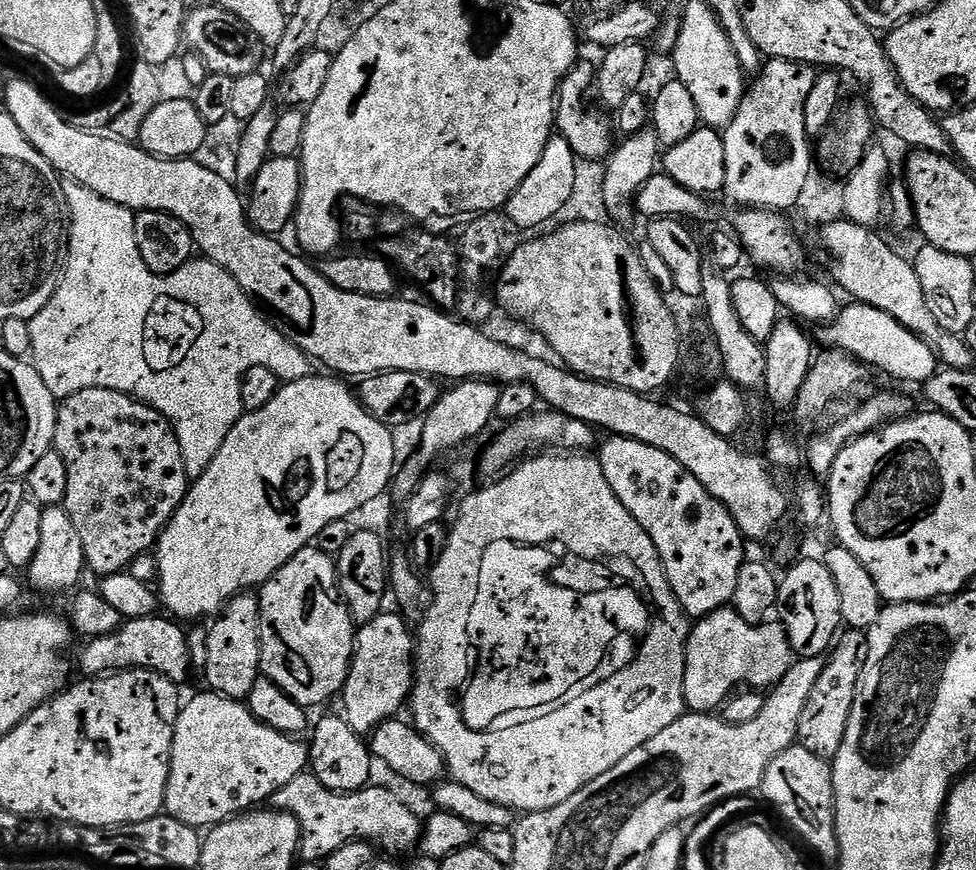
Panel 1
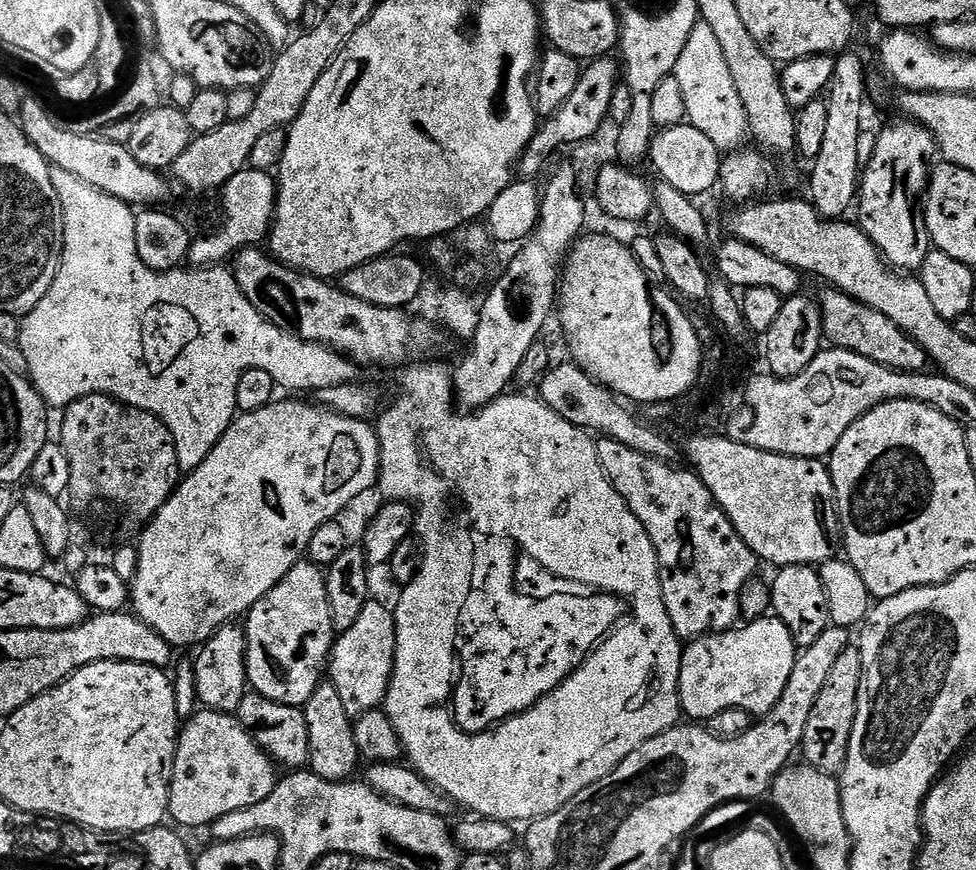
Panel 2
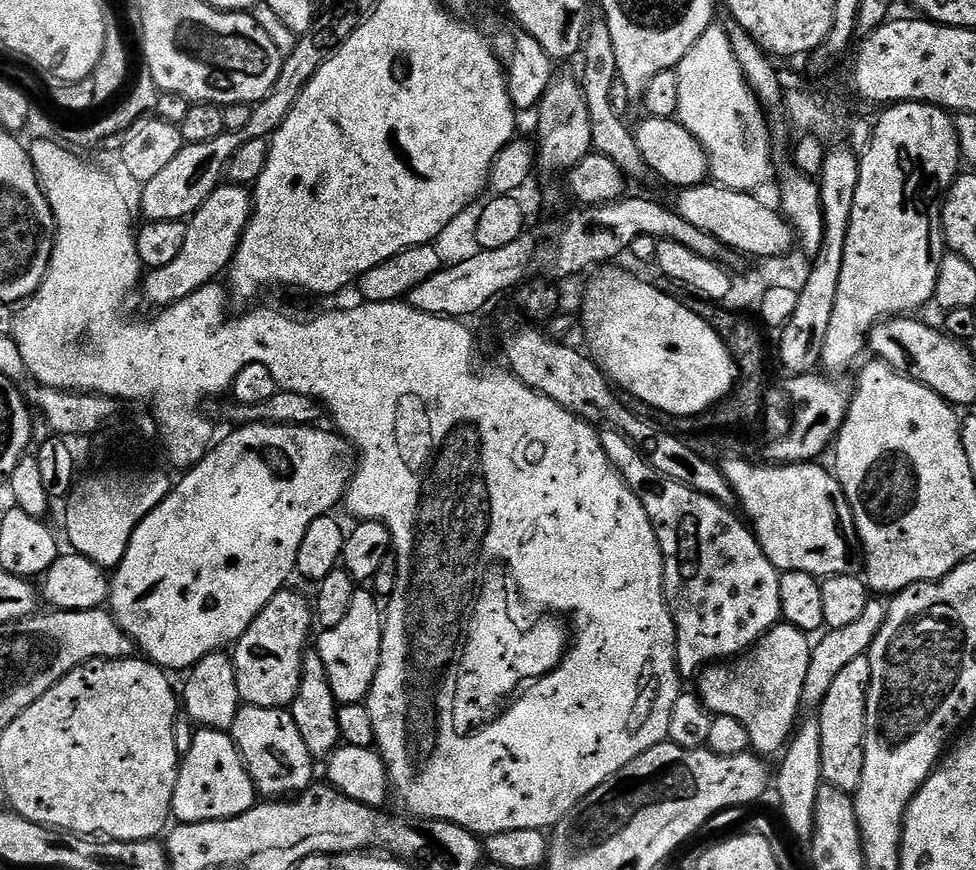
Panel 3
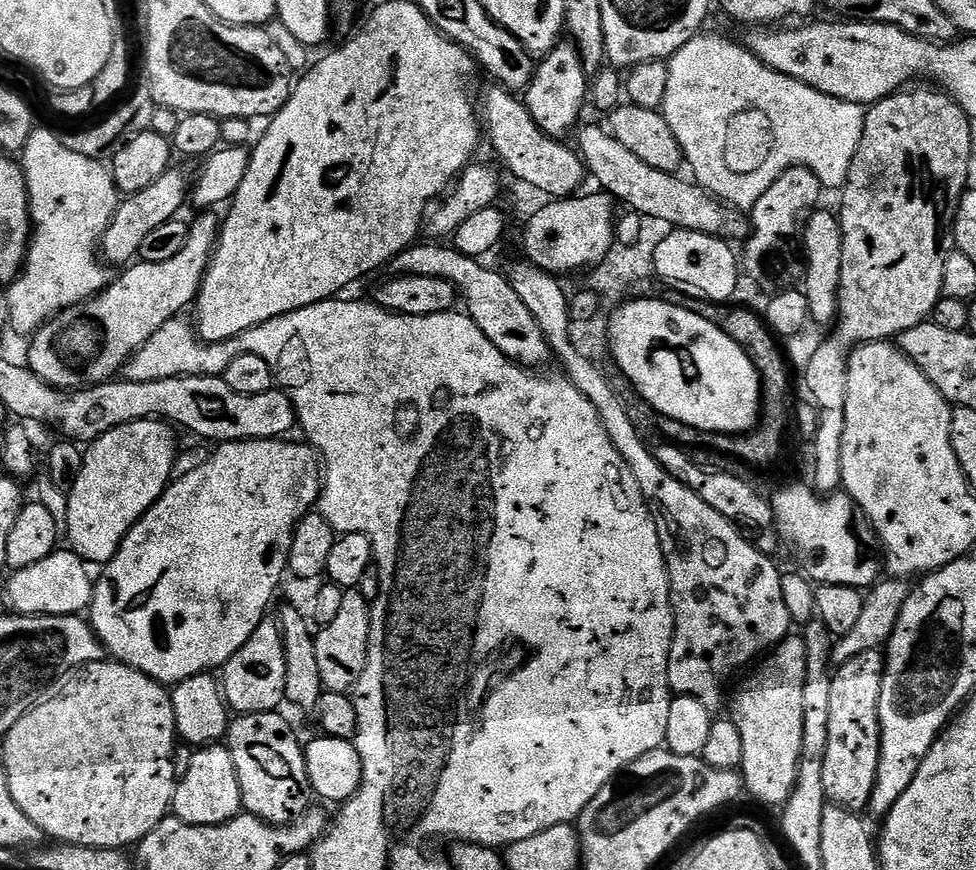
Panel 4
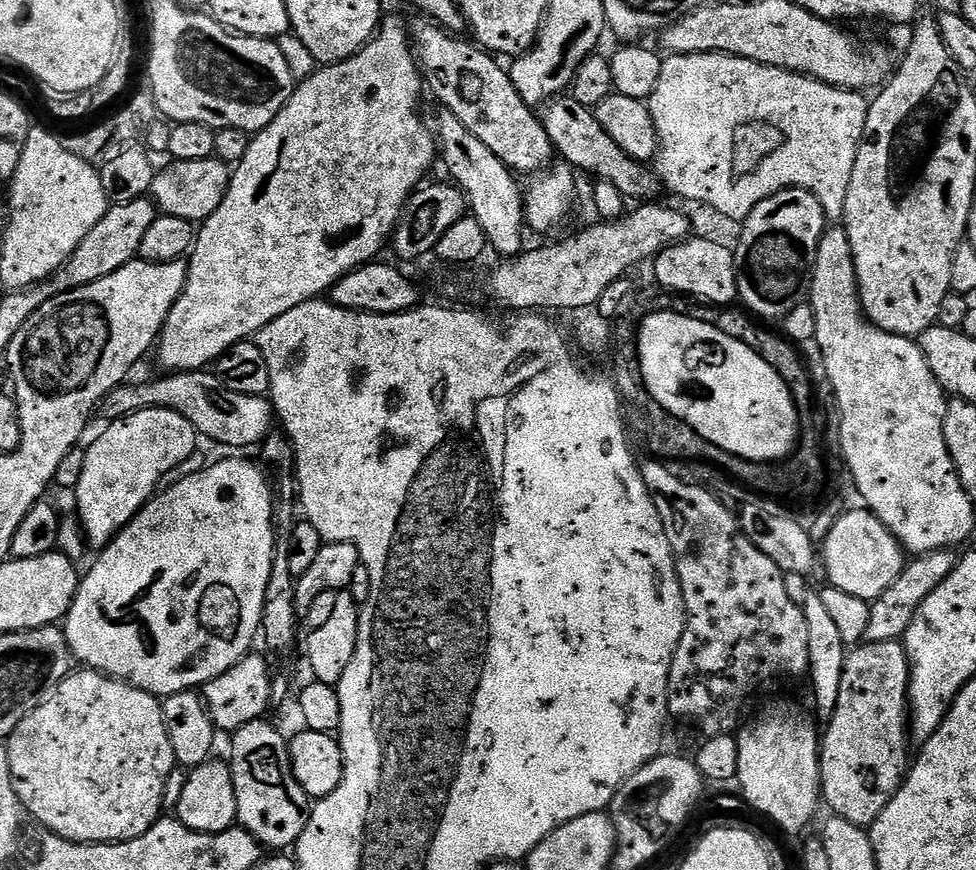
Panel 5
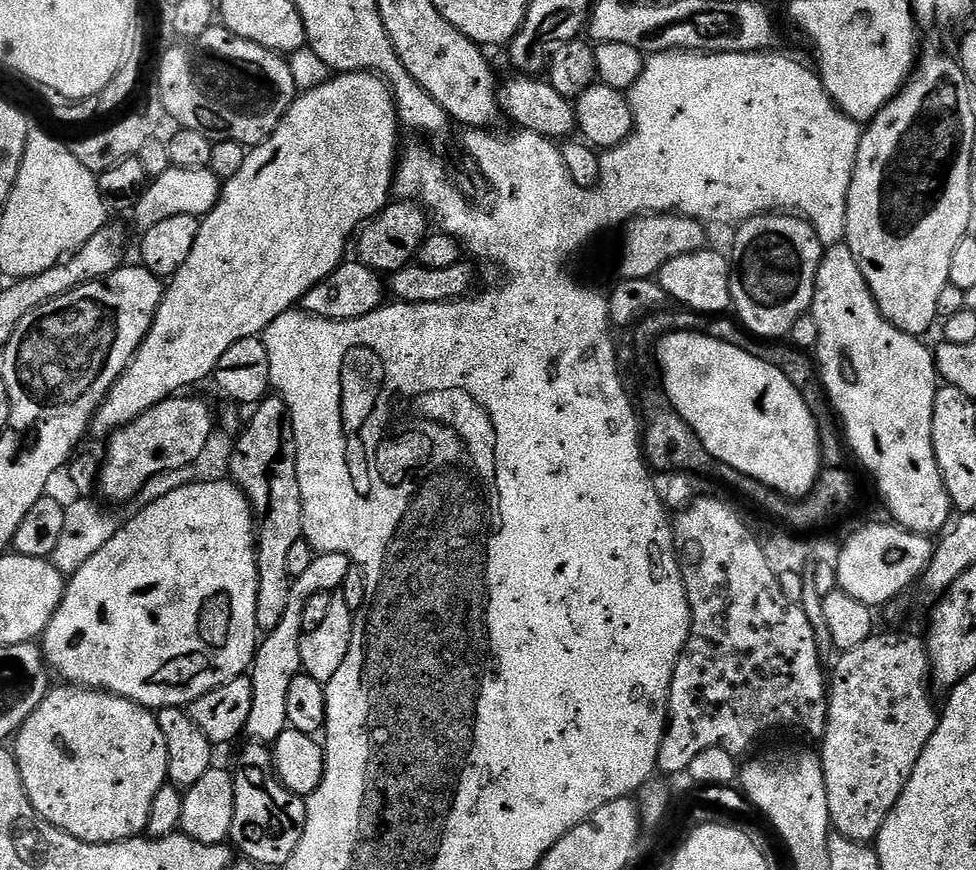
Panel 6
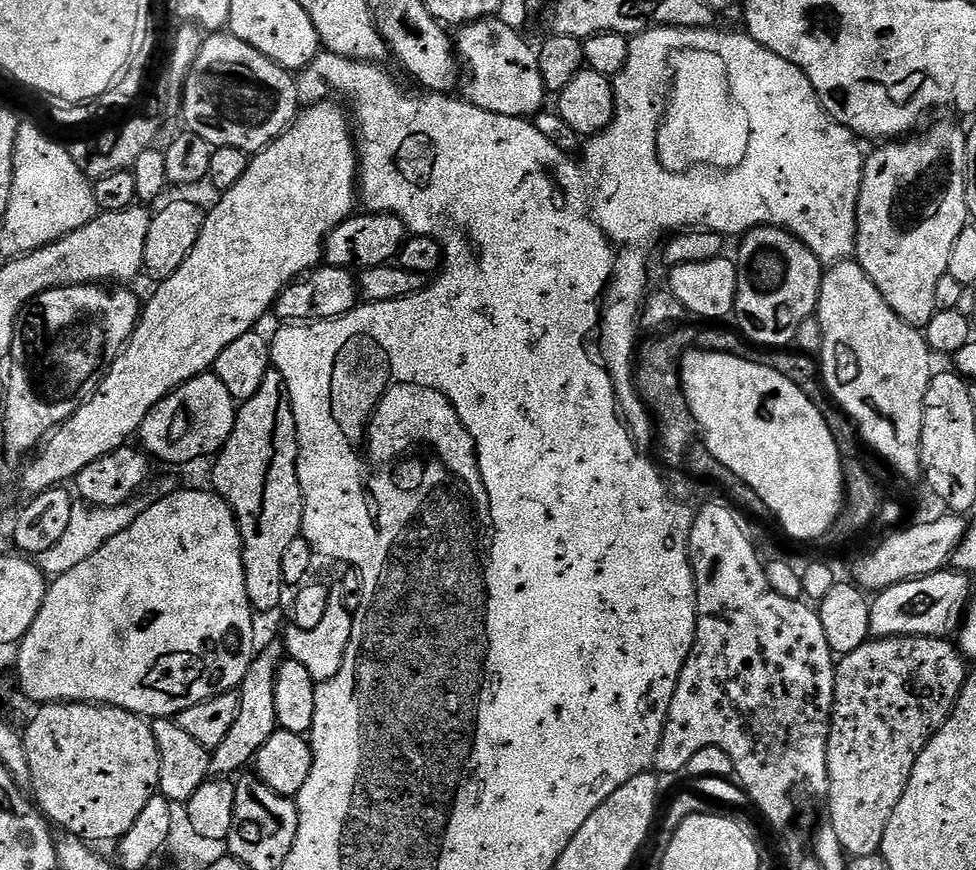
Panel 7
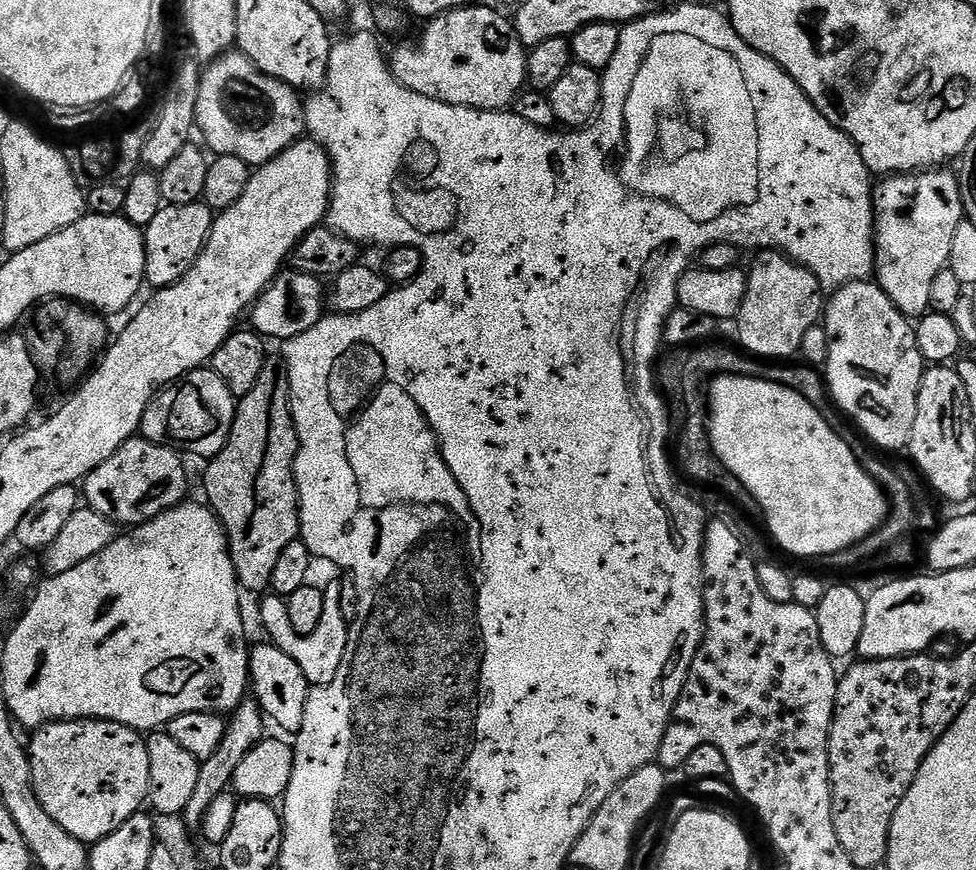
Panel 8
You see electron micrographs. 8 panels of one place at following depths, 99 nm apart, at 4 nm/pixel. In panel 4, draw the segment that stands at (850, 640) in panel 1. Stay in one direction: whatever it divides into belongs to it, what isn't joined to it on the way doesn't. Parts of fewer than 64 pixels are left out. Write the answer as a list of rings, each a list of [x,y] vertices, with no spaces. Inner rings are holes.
[[[880,650],[858,654],[858,658],[850,658],[845,664],[839,665],[832,674],[832,686],[830,688],[830,734],[826,738],[826,762],[822,762],[822,786],[824,787],[825,797],[838,808],[847,808],[849,810],[867,809],[872,802],[872,791],[876,785],[878,762],[880,761],[880,719],[878,718],[878,704],[880,695],[882,694],[884,657],[885,653]]]

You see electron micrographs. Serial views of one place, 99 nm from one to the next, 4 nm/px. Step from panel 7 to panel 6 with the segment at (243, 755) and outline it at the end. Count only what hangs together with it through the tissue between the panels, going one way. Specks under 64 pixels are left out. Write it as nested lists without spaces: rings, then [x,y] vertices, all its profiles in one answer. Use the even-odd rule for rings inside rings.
[[[321,552],[313,555],[310,566],[292,581],[290,602],[286,602],[286,614],[282,614],[282,622],[273,632],[267,633],[259,641],[256,657],[252,659],[250,679],[254,690],[254,706],[250,709],[250,718],[246,718],[243,735],[249,741],[265,746],[276,743],[281,734],[288,729],[286,718],[286,690],[290,690],[290,682],[301,675],[300,637],[305,630],[302,626],[302,610],[306,610],[306,602],[314,598],[314,594],[333,593],[342,587],[349,570],[354,567],[346,554],[330,554]]]

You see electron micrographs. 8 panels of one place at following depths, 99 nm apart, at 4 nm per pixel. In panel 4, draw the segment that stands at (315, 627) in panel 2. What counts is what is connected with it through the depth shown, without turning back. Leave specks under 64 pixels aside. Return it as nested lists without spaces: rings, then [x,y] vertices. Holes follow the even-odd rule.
[[[265,618],[258,630],[250,634],[246,646],[224,663],[222,669],[222,691],[228,707],[233,713],[275,712],[285,703],[286,654],[280,637],[280,626],[275,619]]]

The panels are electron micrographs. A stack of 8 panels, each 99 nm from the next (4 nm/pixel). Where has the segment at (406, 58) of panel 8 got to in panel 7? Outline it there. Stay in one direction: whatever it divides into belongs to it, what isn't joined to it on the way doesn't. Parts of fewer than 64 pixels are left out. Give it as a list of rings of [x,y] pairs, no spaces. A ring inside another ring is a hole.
[[[500,19],[475,20],[473,24],[463,25],[459,29],[460,37],[458,35],[455,37],[454,48],[458,53],[459,63],[461,60],[465,70],[468,71],[468,81],[465,82],[462,92],[463,99],[494,114],[521,118],[535,117],[536,113],[545,107],[544,99],[546,99],[540,57],[535,47],[531,48],[506,21]]]

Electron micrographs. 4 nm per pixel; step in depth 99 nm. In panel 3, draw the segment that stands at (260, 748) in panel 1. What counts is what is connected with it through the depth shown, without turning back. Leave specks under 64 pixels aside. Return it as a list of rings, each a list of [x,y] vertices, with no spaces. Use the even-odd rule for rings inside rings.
[[[218,728],[196,730],[190,750],[180,761],[172,816],[181,824],[229,820],[250,810],[257,802],[256,787],[231,735]]]

